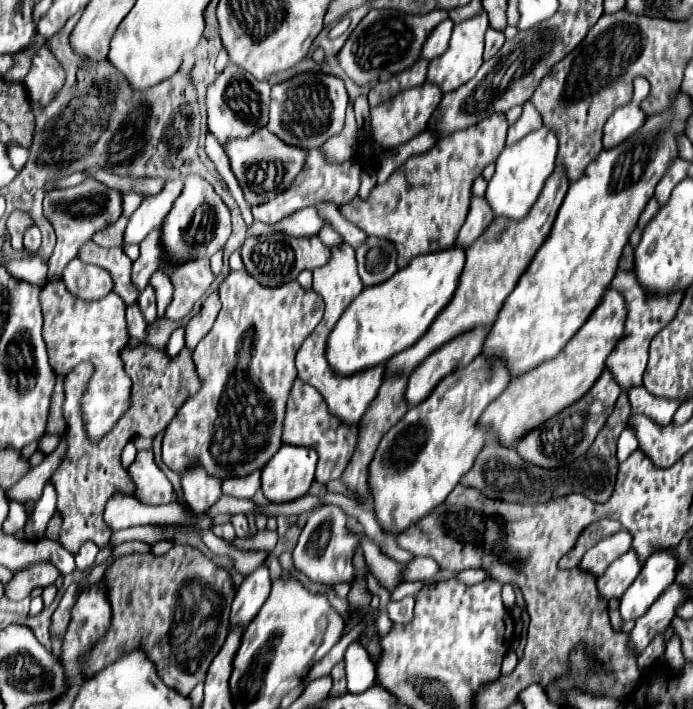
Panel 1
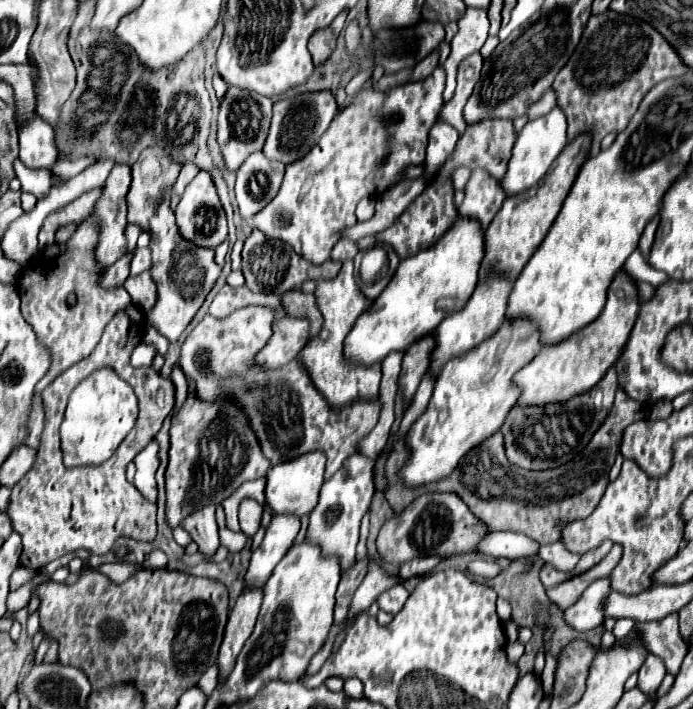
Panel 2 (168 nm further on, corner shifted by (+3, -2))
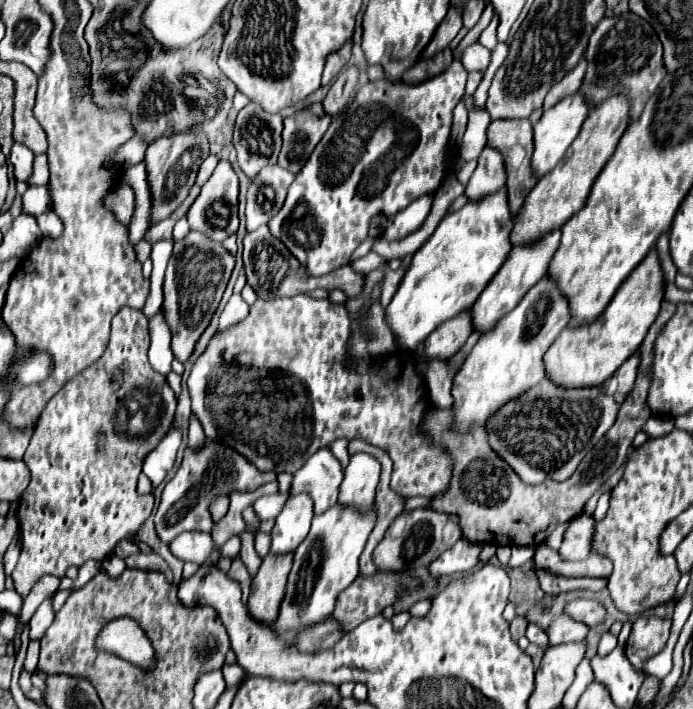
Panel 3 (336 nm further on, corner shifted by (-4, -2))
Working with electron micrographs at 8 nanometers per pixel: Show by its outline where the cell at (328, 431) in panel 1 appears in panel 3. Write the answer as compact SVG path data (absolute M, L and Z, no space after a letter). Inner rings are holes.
M304 294L296 298L256 300L244 322L218 332L210 340L188 378L192 412L202 422L206 438L240 450L258 470L276 474L300 470L316 450L330 446L338 438L362 438L390 454L394 462L390 488L394 492L406 498L442 496L452 476L452 458L422 430L422 420L432 404L426 396L424 376L412 358L414 354L398 350L390 358L384 358L384 362L368 366L364 360L348 354L350 336L350 316L342 304L314 300Z

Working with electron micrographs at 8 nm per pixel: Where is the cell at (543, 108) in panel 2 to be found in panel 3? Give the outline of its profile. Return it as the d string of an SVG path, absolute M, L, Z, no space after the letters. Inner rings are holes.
M582 58L580 64L578 64L574 70L570 70L560 82L556 82L556 84L550 88L550 92L546 94L546 100L544 100L544 110L552 108L552 106L554 106L558 100L562 100L564 96L576 94L578 88L580 88L580 82L584 80L584 70L586 70L586 62L584 62L584 58Z

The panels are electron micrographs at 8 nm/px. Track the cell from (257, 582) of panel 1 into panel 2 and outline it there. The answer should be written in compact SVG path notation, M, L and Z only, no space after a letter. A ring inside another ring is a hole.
M275 514L267 534L261 542L261 546L253 552L251 566L243 578L245 590L257 590L263 588L269 580L273 568L279 564L279 560L287 554L289 546L293 544L297 532L299 532L299 518L291 514Z

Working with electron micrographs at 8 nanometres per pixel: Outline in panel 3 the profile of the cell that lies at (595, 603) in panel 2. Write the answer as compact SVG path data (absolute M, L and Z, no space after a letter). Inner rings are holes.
M560 616L560 618L552 620L552 624L546 628L548 646L558 646L558 644L566 644L566 642L580 642L586 638L588 630L590 628L584 626L582 622L572 622L572 618L568 618L568 616Z

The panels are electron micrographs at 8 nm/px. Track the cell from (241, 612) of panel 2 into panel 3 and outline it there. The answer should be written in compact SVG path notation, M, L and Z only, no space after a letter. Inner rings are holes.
M268 554L262 560L248 598L248 610L256 620L266 624L272 624L276 620L290 568L292 554Z

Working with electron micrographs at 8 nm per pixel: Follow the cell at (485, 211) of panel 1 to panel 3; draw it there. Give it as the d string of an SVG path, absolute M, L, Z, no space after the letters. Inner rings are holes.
M486 146L478 158L478 166L470 178L466 188L468 200L480 200L506 184L506 166L504 156L496 150Z

